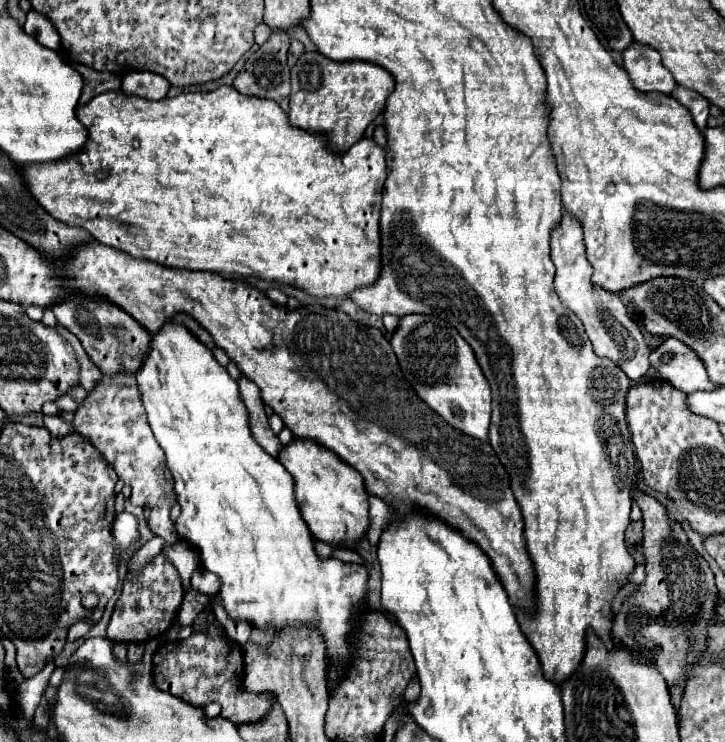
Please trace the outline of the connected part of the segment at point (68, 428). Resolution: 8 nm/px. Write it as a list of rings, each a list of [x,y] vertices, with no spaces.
[[[45,415],[43,421],[45,421],[45,427],[49,429],[49,433],[51,433],[53,437],[57,437],[57,439],[73,433],[73,425],[71,425],[71,423],[65,423],[65,421],[59,419],[59,417],[49,417],[49,415]]]

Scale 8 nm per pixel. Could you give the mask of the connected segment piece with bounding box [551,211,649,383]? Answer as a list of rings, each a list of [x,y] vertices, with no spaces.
[[[563,211],[563,217],[551,235],[551,257],[557,267],[555,291],[563,301],[563,305],[569,307],[581,319],[593,343],[595,353],[599,357],[605,357],[617,363],[617,367],[621,367],[633,383],[643,379],[649,371],[649,347],[643,339],[643,333],[639,325],[629,317],[625,303],[617,295],[601,287],[595,287],[591,283],[591,267],[589,267],[589,261],[585,259],[581,223],[577,223],[577,219],[569,215],[569,211]]]

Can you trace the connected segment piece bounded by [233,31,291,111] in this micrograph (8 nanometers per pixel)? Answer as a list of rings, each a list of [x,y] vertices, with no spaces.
[[[273,31],[269,41],[265,45],[261,45],[247,61],[245,61],[245,71],[241,71],[235,77],[233,87],[239,93],[245,95],[255,95],[255,97],[263,97],[263,99],[273,99],[281,105],[283,111],[289,109],[289,91],[291,91],[291,83],[289,83],[289,65],[287,65],[287,51],[289,51],[289,37],[283,31]]]

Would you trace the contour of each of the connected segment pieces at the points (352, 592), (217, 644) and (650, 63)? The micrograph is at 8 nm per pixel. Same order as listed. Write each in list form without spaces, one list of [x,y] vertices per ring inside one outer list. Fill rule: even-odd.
[[[167,321],[157,335],[151,335],[149,355],[135,377],[149,415],[149,425],[167,455],[167,467],[175,479],[175,493],[181,505],[177,533],[183,541],[199,549],[205,569],[219,573],[227,615],[259,627],[271,623],[275,631],[295,621],[319,625],[331,657],[327,679],[329,683],[339,681],[349,667],[349,635],[357,625],[361,607],[367,603],[367,569],[333,557],[317,557],[313,549],[315,539],[293,497],[293,477],[253,439],[237,381],[215,361],[211,349],[197,341],[183,325]]]
[[[205,613],[193,621],[193,635],[189,637],[187,651],[179,643],[169,643],[157,649],[153,655],[153,681],[159,691],[171,693],[195,707],[209,701],[221,703],[223,717],[229,721],[239,721],[235,725],[257,723],[257,719],[265,719],[265,711],[269,711],[269,693],[249,693],[243,687],[243,647],[227,635],[209,635]]]
[[[637,41],[631,43],[623,53],[623,63],[635,89],[643,93],[671,95],[677,87],[673,75],[663,67],[661,55],[651,47],[643,47]]]

